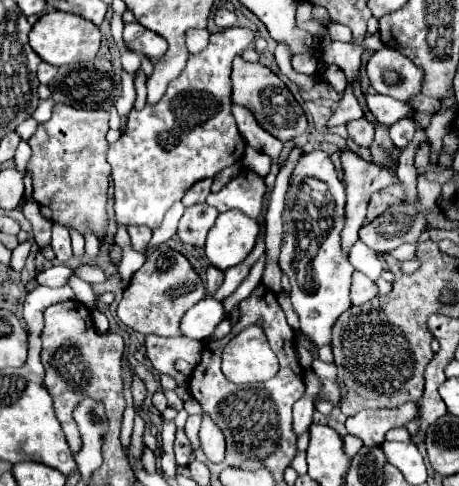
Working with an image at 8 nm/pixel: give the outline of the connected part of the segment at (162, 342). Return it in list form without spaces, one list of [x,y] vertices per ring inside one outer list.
[[[148,335],[146,337],[146,355],[160,373],[171,375],[179,386],[184,386],[189,378],[175,369],[176,359],[184,359],[190,365],[198,365],[200,357],[202,357],[202,343],[192,341],[188,337]]]

